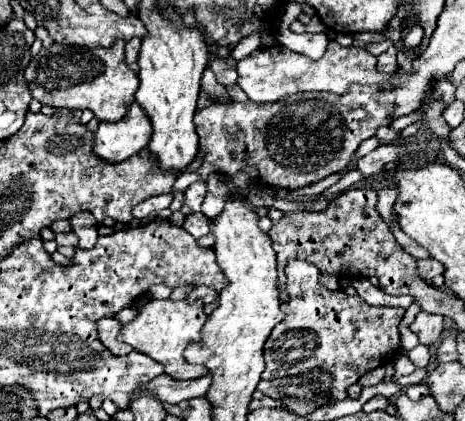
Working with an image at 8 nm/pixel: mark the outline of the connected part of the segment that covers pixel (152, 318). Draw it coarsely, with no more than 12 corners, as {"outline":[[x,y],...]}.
{"outline":[[149,300],[117,338],[177,380],[205,376],[183,356],[203,302]]}

